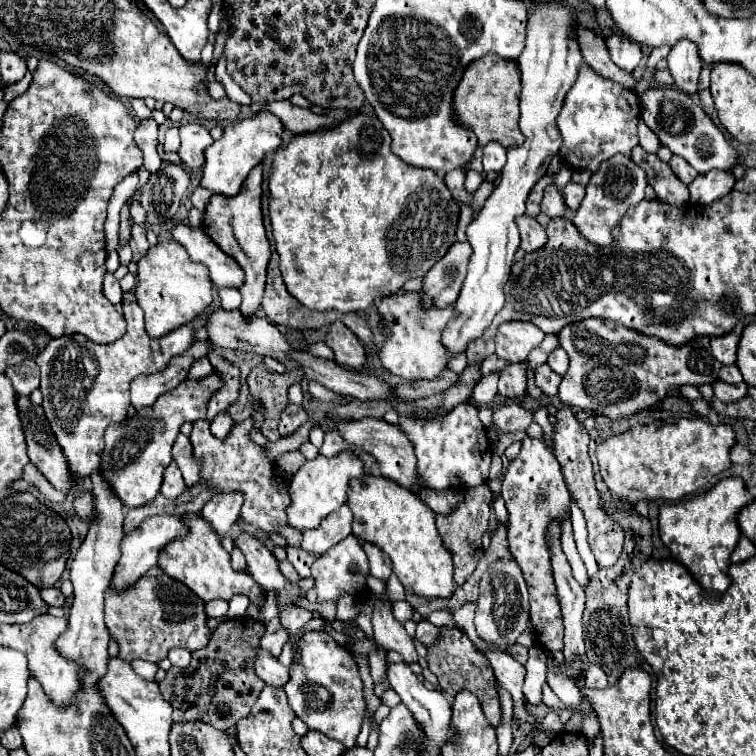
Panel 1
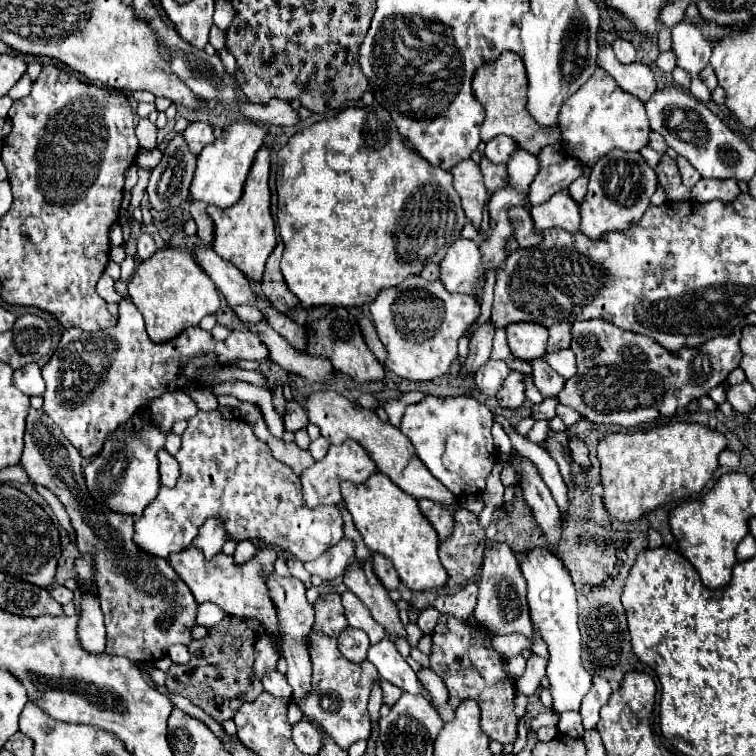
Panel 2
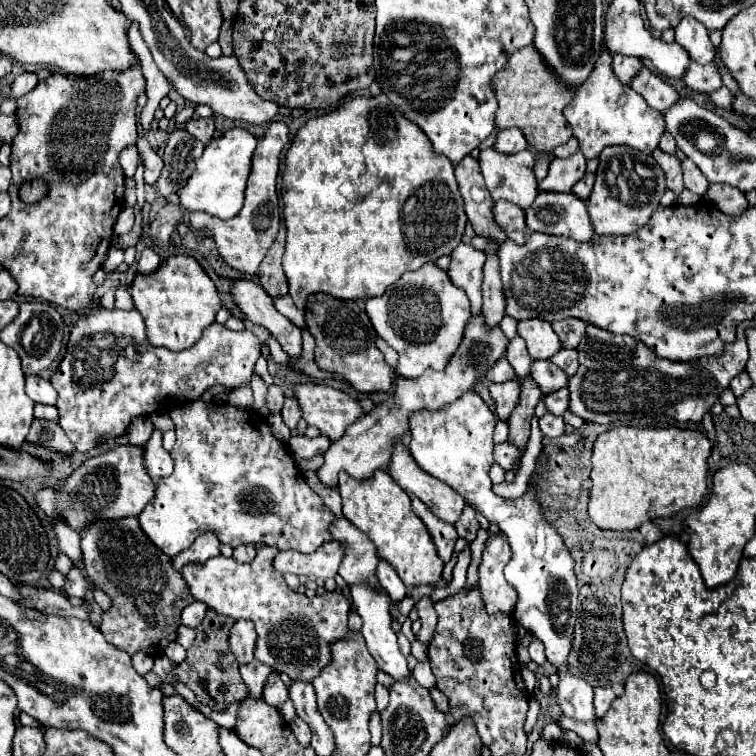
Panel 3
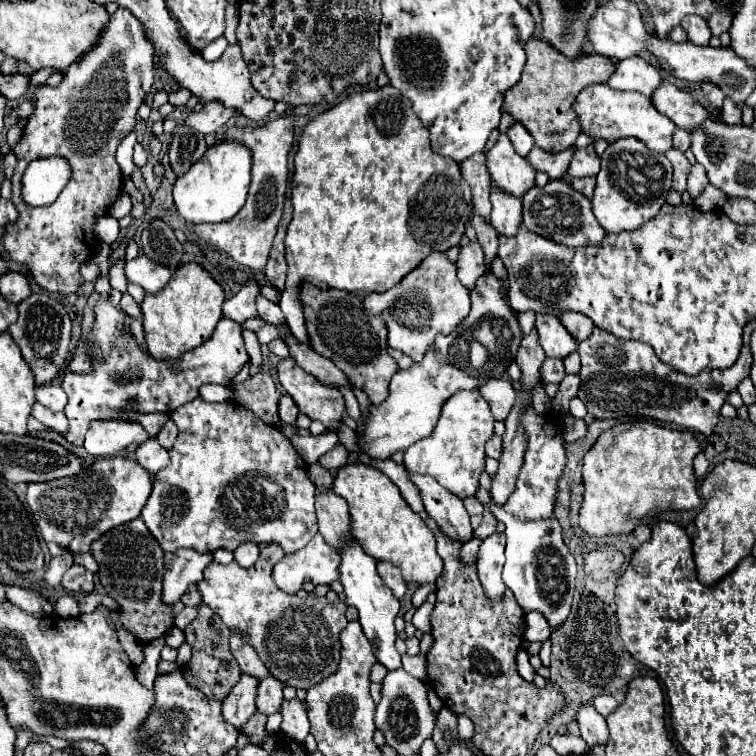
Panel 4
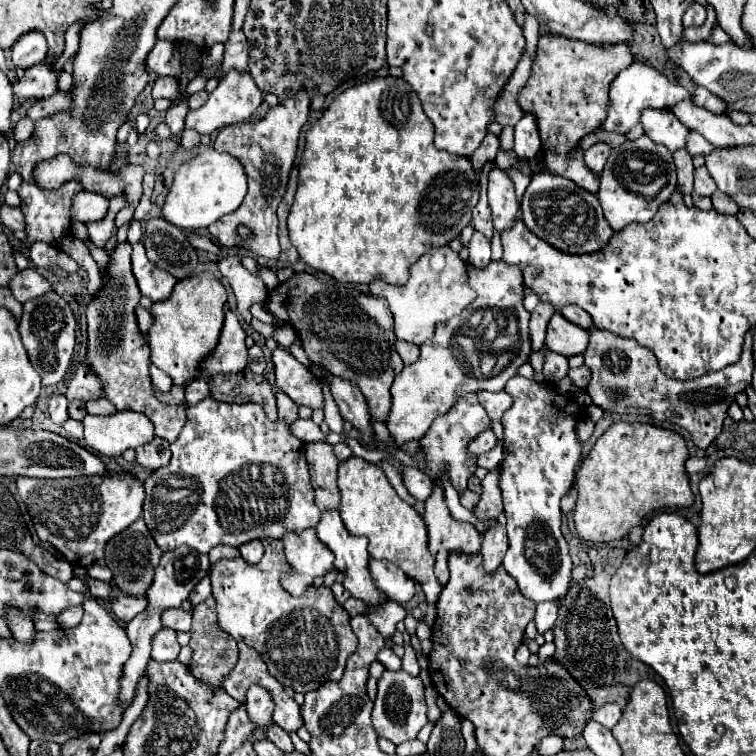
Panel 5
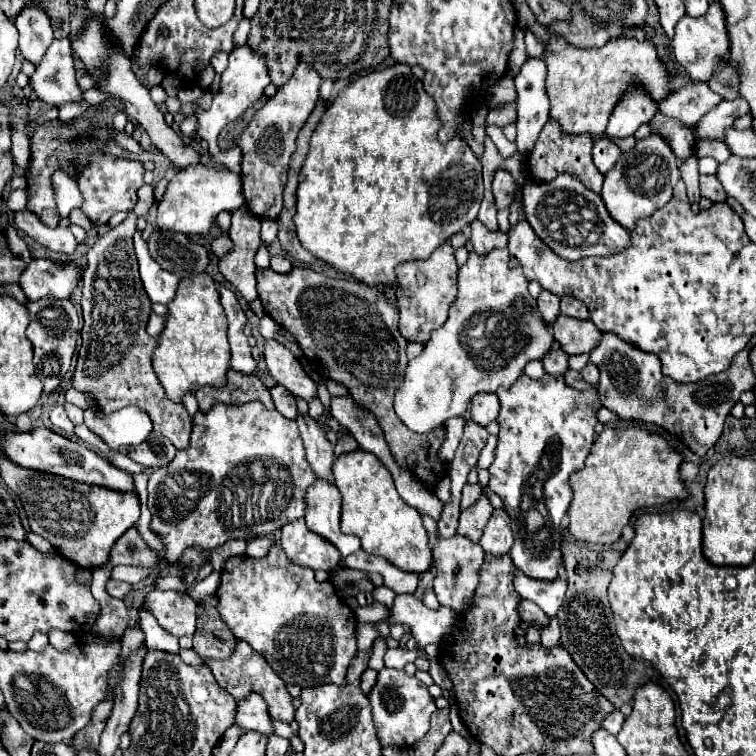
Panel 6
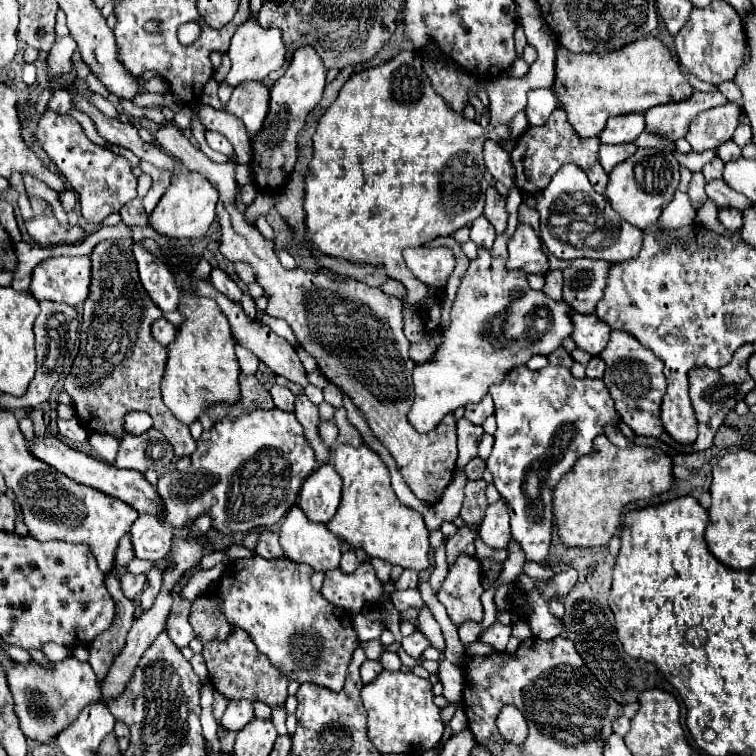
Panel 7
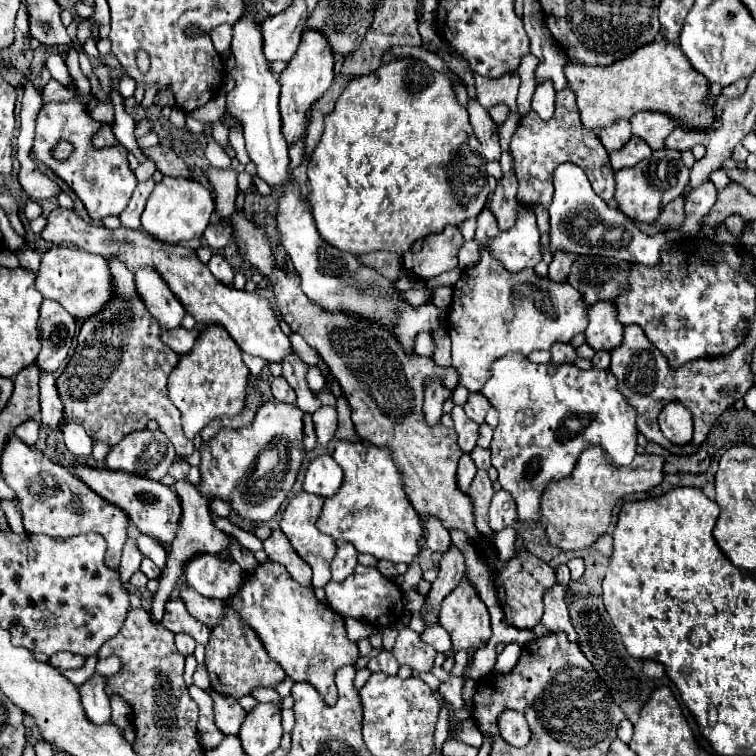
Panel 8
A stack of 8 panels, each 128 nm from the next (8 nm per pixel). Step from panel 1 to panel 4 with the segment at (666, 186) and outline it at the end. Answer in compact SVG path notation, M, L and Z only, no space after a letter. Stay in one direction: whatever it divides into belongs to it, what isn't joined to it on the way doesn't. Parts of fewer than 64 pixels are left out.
M670 148L664 154L672 162L672 166L674 166L674 182L672 182L672 188L678 190L678 192L686 192L686 178L688 178L688 172L690 172L688 158L680 150L676 150L676 148Z

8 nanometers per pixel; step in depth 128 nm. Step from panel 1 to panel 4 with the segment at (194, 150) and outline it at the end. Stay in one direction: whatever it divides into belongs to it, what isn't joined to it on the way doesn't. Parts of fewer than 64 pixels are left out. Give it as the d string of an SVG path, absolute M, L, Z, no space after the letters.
M212 100L212 104L204 104L202 110L194 110L186 118L186 124L196 132L210 134L210 132L218 132L218 128L222 128L230 118L238 114L240 112L232 112L230 108L224 108L222 104L216 104L216 100Z

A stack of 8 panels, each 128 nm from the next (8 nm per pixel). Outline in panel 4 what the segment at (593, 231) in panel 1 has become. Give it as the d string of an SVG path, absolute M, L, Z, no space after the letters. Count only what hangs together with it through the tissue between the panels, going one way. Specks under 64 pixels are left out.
M620 138L612 142L602 154L602 170L598 172L594 190L594 216L606 232L634 230L654 218L666 204L666 196L672 190L672 164L660 154L644 148L636 138Z

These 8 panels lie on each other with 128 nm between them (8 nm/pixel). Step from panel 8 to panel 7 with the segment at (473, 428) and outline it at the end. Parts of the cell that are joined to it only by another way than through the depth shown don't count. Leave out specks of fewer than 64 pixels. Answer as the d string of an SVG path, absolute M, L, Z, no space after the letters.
M466 418L456 420L456 428L458 428L458 464L456 466L460 468L460 466L466 466L478 454L478 444L484 430L482 426L474 426Z

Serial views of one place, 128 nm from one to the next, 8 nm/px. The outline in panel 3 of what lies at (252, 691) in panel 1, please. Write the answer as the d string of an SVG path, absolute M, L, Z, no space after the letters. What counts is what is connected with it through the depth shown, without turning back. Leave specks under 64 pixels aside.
M208 610L200 628L196 628L196 640L190 646L186 660L176 666L176 676L190 690L194 690L196 698L202 704L210 706L212 710L224 710L228 704L238 702L238 700L246 698L246 694L248 694L246 684L242 682L240 672L238 672L238 662L228 648L228 632L230 632L232 624L234 624L232 618L226 618L226 616L220 616L212 610Z

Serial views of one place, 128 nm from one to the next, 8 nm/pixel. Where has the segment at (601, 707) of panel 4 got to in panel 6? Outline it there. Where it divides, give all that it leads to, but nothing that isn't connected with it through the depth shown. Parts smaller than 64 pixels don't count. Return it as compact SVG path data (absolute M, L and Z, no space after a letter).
M614 710L614 712L612 712L612 714L602 722L602 726L604 726L610 734L614 734L614 736L616 736L616 734L622 730L624 720L626 720L626 718L624 718L624 714L622 714L620 710Z

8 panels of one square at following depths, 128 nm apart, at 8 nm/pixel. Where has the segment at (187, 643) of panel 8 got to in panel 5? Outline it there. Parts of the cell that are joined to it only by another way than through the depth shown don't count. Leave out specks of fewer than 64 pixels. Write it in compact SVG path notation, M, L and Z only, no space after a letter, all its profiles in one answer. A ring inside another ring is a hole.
M118 596L116 600L112 600L112 608L114 608L114 614L124 620L124 622L130 622L136 614L148 610L148 598L146 596ZM166 608L162 612L162 626L172 628L176 632L190 632L190 620L192 612L182 608Z

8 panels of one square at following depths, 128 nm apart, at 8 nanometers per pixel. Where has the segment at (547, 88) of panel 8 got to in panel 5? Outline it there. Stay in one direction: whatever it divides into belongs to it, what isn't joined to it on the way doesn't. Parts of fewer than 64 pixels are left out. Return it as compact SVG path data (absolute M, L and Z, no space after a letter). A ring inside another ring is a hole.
M526 14L526 24L524 24L524 36L526 36L526 52L532 60L536 60L536 44L538 44L538 28L540 24L532 20L530 14ZM524 112L520 122L514 126L514 152L526 160L532 160L542 148L540 132L534 122L534 116Z

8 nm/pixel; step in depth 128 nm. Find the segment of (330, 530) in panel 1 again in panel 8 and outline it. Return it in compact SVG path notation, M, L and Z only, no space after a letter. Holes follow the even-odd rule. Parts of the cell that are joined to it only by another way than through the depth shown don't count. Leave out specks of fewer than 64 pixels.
M268 400L256 412L254 424L242 430L220 430L208 444L200 448L202 462L202 482L196 488L210 500L220 498L228 500L242 518L250 520L272 520L280 508L280 504L290 494L290 488L296 480L304 458L304 444L302 444L302 412L296 404L284 404L278 400ZM272 444L278 448L278 466L276 472L256 472L258 460L264 450Z

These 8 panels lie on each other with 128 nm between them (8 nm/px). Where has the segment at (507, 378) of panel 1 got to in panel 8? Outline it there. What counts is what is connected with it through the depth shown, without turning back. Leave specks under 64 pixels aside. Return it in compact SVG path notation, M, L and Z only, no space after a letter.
M472 392L464 404L464 412L468 414L470 420L474 420L476 424L482 424L484 422L484 416L490 408L490 402L488 398L482 394L482 392Z

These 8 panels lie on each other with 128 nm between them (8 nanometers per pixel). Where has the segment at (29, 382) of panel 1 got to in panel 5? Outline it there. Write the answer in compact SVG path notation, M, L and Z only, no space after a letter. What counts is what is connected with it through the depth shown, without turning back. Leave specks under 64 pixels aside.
M54 394L50 398L50 418L54 424L62 426L70 416L68 416L68 402L64 394Z

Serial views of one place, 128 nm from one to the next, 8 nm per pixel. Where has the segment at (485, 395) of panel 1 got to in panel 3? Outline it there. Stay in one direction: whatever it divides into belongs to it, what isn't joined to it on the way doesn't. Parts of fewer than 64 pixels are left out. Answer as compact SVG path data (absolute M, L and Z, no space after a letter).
M500 358L492 366L492 370L486 374L486 380L490 380L490 382L506 382L506 380L514 380L514 378L516 378L516 372L506 358Z

